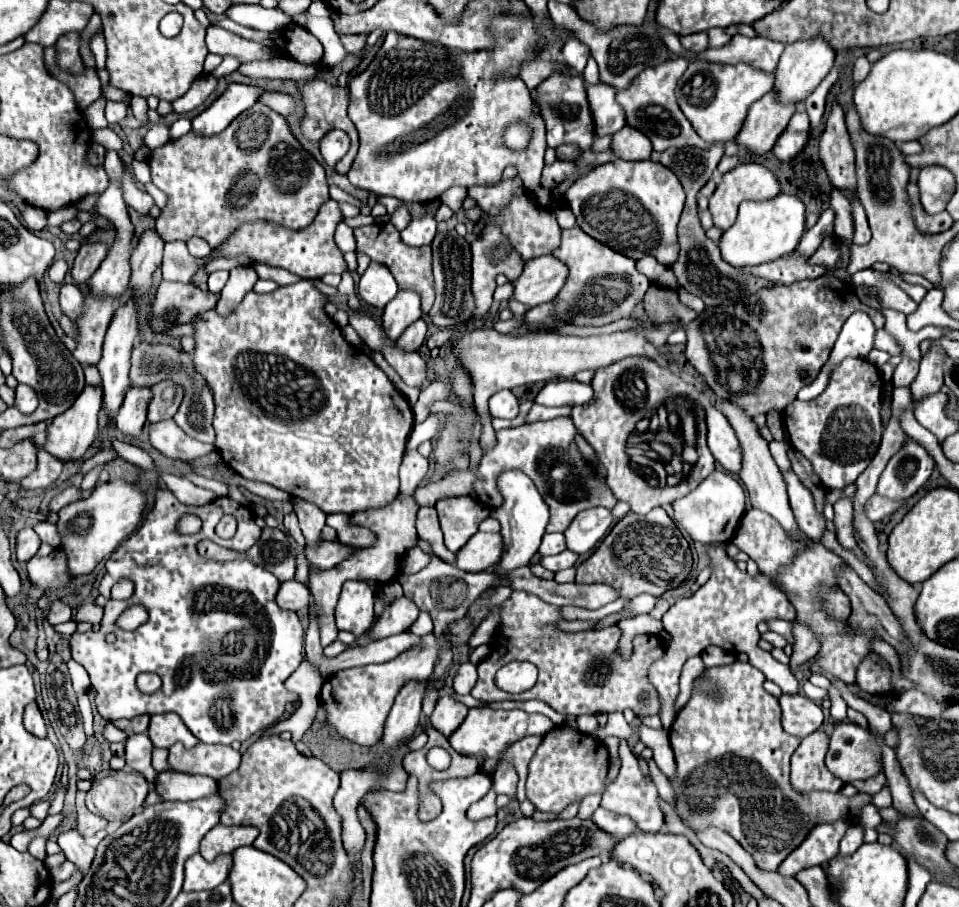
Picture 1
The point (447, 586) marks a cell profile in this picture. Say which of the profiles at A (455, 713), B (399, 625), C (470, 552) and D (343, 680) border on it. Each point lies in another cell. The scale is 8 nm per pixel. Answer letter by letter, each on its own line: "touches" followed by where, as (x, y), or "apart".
A: touches (433, 708)
B: touches (413, 602)
C: touches (468, 570)
D: touches (438, 655)

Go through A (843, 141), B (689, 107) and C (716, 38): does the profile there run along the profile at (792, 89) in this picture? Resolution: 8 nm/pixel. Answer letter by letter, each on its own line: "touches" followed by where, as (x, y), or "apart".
A: apart
B: touches (774, 81)
C: apart

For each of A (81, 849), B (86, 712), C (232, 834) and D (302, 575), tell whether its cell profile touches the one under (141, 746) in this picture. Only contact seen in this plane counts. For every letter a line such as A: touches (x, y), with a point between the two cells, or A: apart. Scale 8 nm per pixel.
A: apart
B: apart
C: apart
D: apart

